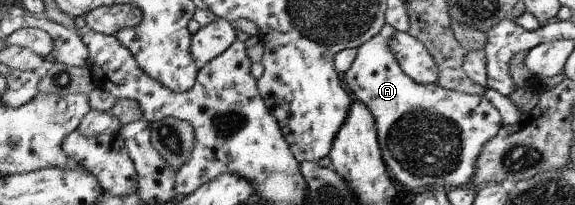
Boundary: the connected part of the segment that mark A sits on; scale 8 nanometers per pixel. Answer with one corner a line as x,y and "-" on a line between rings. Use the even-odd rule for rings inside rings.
387,24
377,37
357,48
357,55
351,67
344,73
343,79
355,99
363,102
374,114
375,127
378,129
379,145
382,145
383,157
391,167
391,175
409,189
445,187
459,188
472,186
475,165
478,165
479,153
483,145
493,140
502,129
502,114
485,95
466,94
439,87
437,84
420,84
413,81
402,69
395,55
389,49
389,39
395,29

